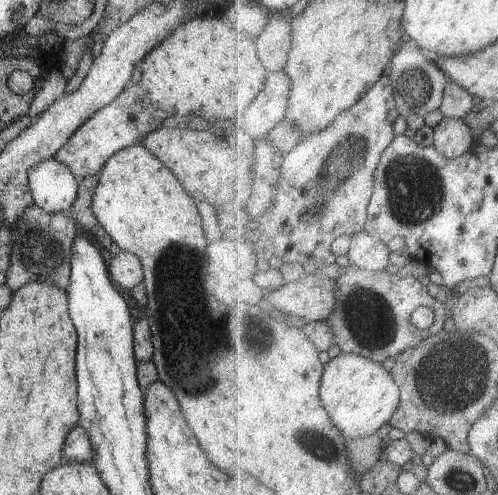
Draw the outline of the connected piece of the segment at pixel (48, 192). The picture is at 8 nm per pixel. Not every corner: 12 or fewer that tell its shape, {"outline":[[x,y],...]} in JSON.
{"outline":[[50,157],[27,175],[34,205],[70,212],[79,184]]}

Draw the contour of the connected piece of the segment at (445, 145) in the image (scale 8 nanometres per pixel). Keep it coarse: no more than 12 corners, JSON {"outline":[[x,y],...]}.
{"outline":[[444,116],[434,144],[449,159],[478,141],[464,119]]}

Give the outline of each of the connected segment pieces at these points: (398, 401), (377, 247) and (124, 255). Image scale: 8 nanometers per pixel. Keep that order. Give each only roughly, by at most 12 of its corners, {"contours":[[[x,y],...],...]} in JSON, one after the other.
{"contours":[[[343,352],[321,397],[348,440],[376,435],[402,404],[382,363]],[[364,230],[352,237],[350,262],[390,266],[388,243]],[[135,254],[108,255],[110,278],[119,290],[143,281],[143,266]]]}

